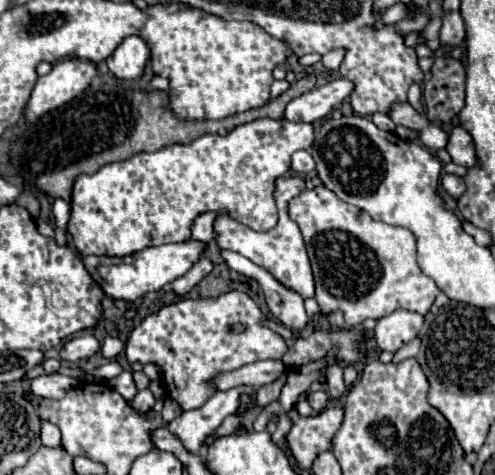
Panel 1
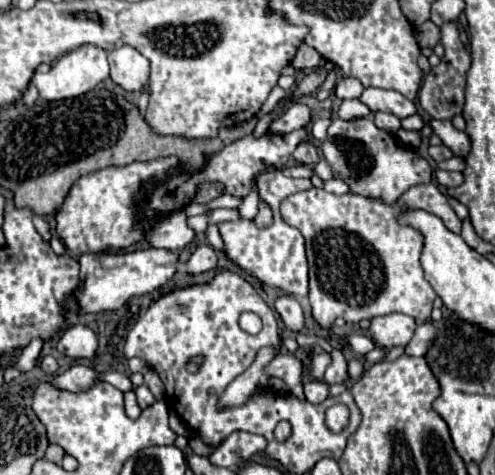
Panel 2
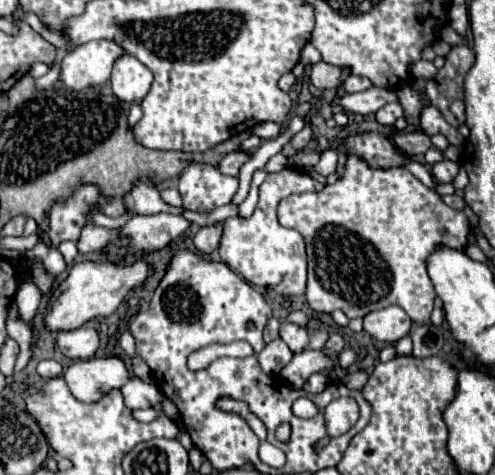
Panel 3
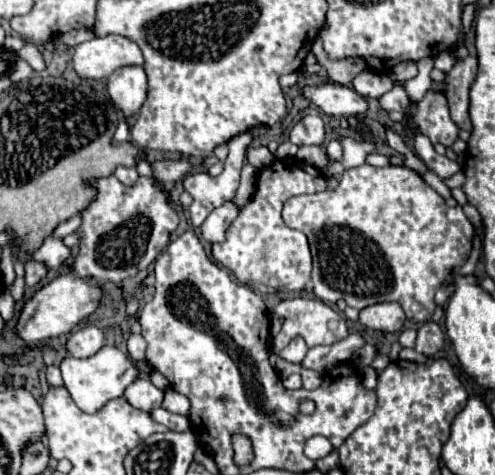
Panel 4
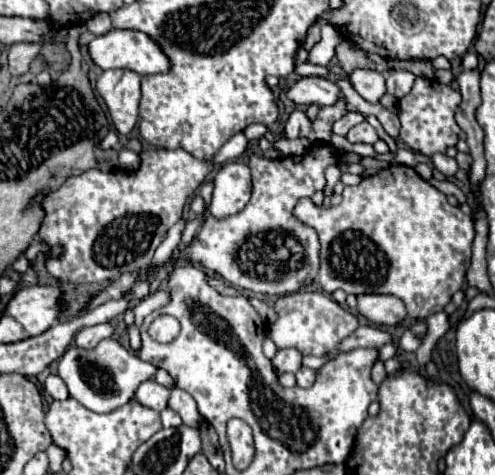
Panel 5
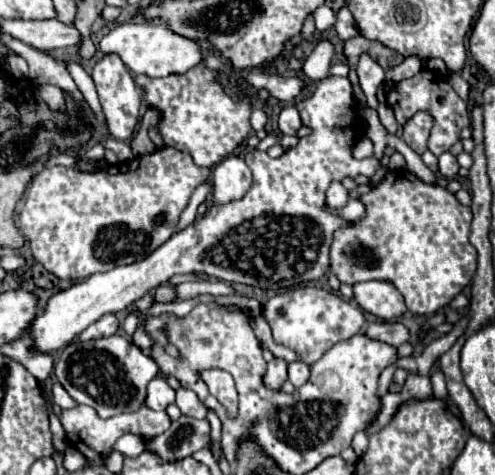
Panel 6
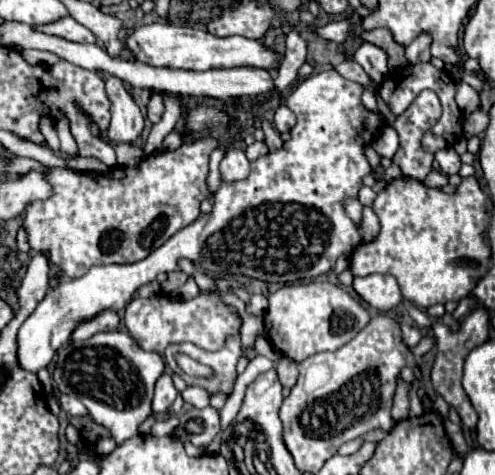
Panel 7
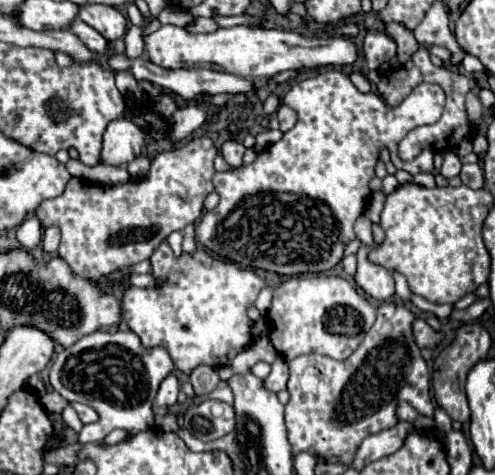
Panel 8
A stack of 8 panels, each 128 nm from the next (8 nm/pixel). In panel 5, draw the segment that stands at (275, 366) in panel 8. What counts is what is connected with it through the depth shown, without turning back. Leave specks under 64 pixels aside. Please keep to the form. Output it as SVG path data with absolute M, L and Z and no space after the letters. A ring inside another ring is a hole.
M302 366L302 368L296 372L296 380L298 380L298 386L308 388L308 386L314 384L314 380L316 380L316 372L310 370L310 368L304 368L304 366Z

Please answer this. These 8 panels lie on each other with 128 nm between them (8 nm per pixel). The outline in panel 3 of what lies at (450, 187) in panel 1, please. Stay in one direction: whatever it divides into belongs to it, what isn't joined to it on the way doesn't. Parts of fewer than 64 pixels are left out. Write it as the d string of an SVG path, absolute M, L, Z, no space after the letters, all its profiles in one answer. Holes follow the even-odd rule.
M442 160L432 166L432 176L436 182L452 182L458 174L458 164L450 160Z

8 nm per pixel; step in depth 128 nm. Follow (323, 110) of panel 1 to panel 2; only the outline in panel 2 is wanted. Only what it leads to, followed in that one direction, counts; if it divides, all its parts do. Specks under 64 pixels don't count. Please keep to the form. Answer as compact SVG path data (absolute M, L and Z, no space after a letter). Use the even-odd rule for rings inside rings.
M342 78L342 80L338 80L338 84L334 88L334 96L338 96L340 100L344 100L344 98L360 98L362 90L364 90L364 86L360 84L360 80ZM292 104L280 120L274 120L270 124L270 132L292 132L296 128L302 128L310 122L312 118L312 108L306 104Z

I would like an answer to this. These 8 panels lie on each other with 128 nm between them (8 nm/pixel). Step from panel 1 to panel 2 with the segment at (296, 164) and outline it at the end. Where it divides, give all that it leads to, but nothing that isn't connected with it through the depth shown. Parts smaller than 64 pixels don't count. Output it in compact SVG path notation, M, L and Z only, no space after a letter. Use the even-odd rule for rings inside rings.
M308 142L300 144L300 146L294 150L292 156L294 156L294 160L296 160L298 164L306 164L306 166L314 166L314 164L320 160L316 148L314 148L312 144L308 144Z

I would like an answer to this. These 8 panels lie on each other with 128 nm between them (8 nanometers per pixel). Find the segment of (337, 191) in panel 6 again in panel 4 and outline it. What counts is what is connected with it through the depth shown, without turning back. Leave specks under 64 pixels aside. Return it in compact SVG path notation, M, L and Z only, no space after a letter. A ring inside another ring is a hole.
M302 146L298 150L298 158L304 160L304 162L310 162L312 166L316 166L320 170L328 164L328 156L320 146Z

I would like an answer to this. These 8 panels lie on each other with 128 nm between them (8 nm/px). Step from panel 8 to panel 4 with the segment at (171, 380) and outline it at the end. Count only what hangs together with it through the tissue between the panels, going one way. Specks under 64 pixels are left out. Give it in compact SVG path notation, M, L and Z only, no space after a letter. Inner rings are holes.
M146 376L134 380L126 390L124 390L124 398L138 410L150 412L154 408L158 408L162 404L164 392L160 388L156 388Z

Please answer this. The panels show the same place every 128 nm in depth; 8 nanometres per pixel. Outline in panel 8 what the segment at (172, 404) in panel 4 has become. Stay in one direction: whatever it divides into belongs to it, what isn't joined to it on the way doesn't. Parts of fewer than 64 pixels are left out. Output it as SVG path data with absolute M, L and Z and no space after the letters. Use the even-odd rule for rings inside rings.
M198 366L190 374L190 382L196 396L206 396L218 386L218 370L212 366Z

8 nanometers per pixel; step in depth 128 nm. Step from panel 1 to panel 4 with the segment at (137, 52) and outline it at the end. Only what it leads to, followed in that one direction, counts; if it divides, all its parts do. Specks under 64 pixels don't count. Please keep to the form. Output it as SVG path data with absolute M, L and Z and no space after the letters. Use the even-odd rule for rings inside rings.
M122 66L108 78L108 94L126 118L132 118L140 110L146 100L146 90L148 80L142 66Z

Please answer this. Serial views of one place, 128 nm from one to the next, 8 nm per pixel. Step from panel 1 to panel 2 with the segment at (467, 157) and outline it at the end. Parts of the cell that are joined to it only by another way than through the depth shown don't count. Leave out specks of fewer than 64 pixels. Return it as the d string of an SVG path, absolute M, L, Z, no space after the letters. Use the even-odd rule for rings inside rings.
M430 120L430 126L440 136L442 144L452 150L454 156L466 158L466 154L470 152L470 138L466 132L456 130L450 120Z

